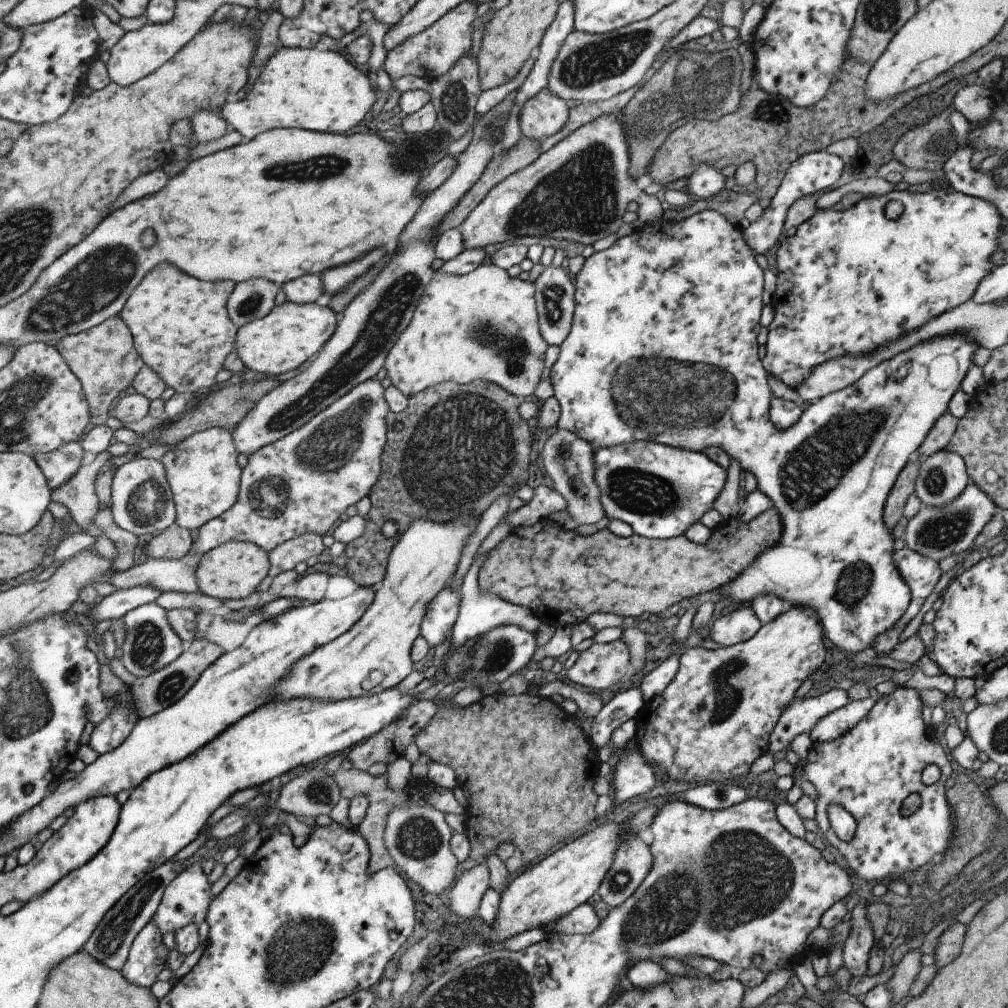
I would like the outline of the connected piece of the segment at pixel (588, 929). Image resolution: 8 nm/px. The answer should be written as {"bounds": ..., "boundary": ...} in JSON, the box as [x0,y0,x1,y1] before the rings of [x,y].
{"bounds":[537,901,600,935],"boundary":[[[593,901],[576,906],[571,912],[568,912],[563,918],[560,918],[547,927],[537,927],[544,932],[553,931],[559,935],[562,934],[589,934],[595,931],[600,923],[595,910]]]}

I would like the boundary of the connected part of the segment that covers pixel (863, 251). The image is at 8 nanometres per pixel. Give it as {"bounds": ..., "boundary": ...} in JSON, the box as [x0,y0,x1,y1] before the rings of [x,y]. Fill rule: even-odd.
{"bounds":[761,186,1001,389],"boundary":[[[951,186],[946,189],[940,188],[925,193],[912,192],[911,190],[890,191],[884,195],[876,197],[864,197],[847,210],[825,209],[817,210],[811,218],[796,226],[796,231],[792,236],[782,236],[776,245],[771,256],[771,268],[776,276],[776,291],[772,296],[770,305],[773,308],[773,318],[768,324],[768,333],[765,347],[765,355],[761,364],[769,376],[773,376],[783,382],[785,386],[795,389],[801,383],[813,367],[823,364],[828,359],[850,355],[851,357],[862,357],[870,352],[877,350],[877,346],[887,346],[887,342],[897,340],[903,334],[909,334],[911,330],[923,326],[931,318],[951,310],[961,303],[968,301],[977,284],[994,270],[993,262],[989,256],[998,250],[998,237],[1001,227],[1000,212],[988,201],[964,195],[957,192]],[[889,200],[897,200],[903,204],[903,213],[898,220],[888,220],[883,214],[883,207]]]}

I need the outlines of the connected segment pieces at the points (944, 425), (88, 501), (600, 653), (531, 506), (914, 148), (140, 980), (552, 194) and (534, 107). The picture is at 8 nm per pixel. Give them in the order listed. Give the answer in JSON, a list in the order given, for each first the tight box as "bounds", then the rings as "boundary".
[{"bounds":[909,412,958,461],"boundary":[[[943,412],[943,414],[935,420],[935,424],[929,429],[929,432],[925,434],[916,452],[911,454],[909,461],[925,458],[945,448],[956,430],[958,420],[958,418],[955,418],[953,415],[949,414],[949,412]]]},{"bounds":[50,456,104,528],"boundary":[[[96,456],[89,464],[80,466],[68,481],[50,490],[50,500],[65,506],[79,528],[89,528],[97,514],[98,498],[94,478],[104,462],[103,458],[104,456]]]},{"bounds":[566,639,631,692],"boundary":[[[619,639],[605,644],[593,643],[578,654],[574,664],[567,669],[566,676],[567,681],[572,685],[593,692],[609,688],[619,682],[625,682],[631,676],[629,652]]]},{"bounds":[502,484,567,530],"boundary":[[[540,484],[534,488],[531,500],[527,501],[527,504],[523,504],[523,506],[515,510],[508,509],[502,520],[512,530],[546,520],[548,514],[559,512],[559,510],[566,510],[566,508],[567,501],[561,494]]]},{"bounds":[892,104,954,170],"boundary":[[[951,104],[948,107],[938,110],[936,115],[933,115],[924,124],[906,131],[894,144],[892,148],[892,158],[903,164],[905,168],[913,168],[913,170],[917,170],[918,168],[921,168],[921,170],[937,170],[942,168],[948,156],[945,153],[928,153],[928,143],[944,135],[949,135],[952,132],[951,124],[949,124],[949,114],[951,114],[954,109]]]},{"bounds":[119,916,166,988],"boundary":[[[150,916],[141,930],[136,932],[119,971],[127,982],[149,988],[155,982],[155,976],[164,968],[166,952],[157,925]]]},{"bounds":[458,111,641,248],"boundary":[[[620,111],[601,115],[556,142],[525,168],[487,192],[458,226],[464,248],[515,243],[521,236],[543,236],[593,244],[615,235],[621,216],[641,190],[628,173],[630,158]]]},{"bounds":[517,88,567,140],"boundary":[[[543,88],[520,106],[517,122],[523,137],[542,140],[561,129],[567,115],[565,101]]]}]

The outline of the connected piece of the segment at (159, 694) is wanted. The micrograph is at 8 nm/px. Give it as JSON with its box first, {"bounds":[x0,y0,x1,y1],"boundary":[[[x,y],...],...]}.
{"bounds":[106,638,224,717],"boundary":[[[195,638],[183,647],[181,654],[173,662],[146,676],[133,676],[133,674],[129,674],[115,658],[106,662],[109,663],[113,674],[121,679],[125,687],[132,692],[137,714],[148,717],[177,702],[193,686],[199,675],[223,653],[224,650],[215,643]]]}

